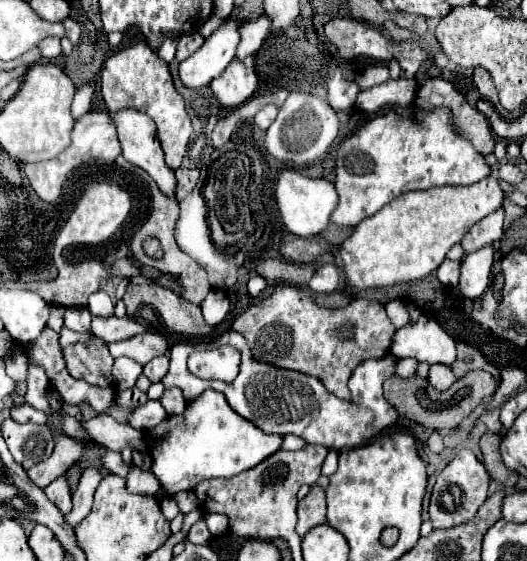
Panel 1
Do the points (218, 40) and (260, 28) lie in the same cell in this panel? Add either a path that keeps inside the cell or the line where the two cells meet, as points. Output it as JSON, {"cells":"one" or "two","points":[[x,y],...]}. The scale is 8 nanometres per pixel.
{"cells":"two","points":[[236,58],[237,47],[240,45],[241,42],[241,29],[243,28],[243,25],[245,25],[246,22]]}

